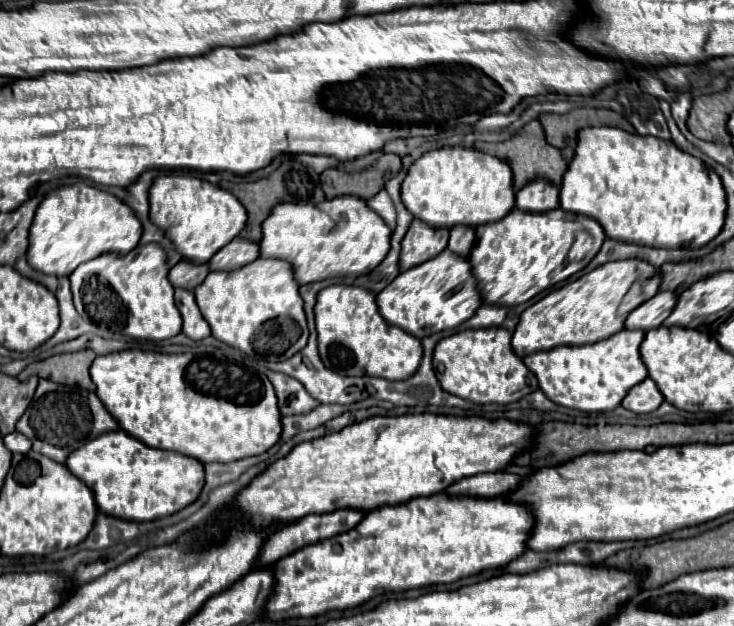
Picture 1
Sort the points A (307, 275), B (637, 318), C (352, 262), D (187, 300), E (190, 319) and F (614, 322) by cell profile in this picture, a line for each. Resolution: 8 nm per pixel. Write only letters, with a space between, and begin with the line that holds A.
A C
B
D E
F

